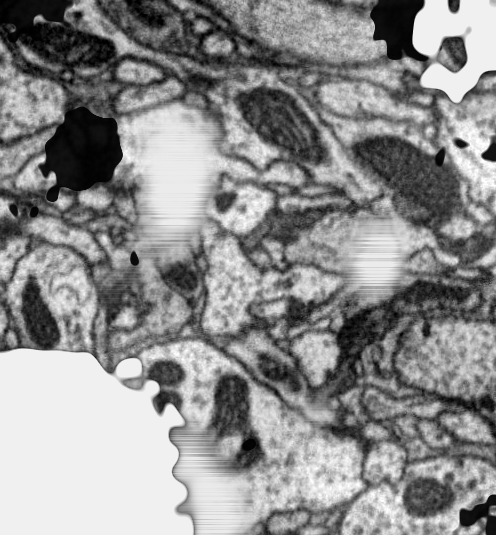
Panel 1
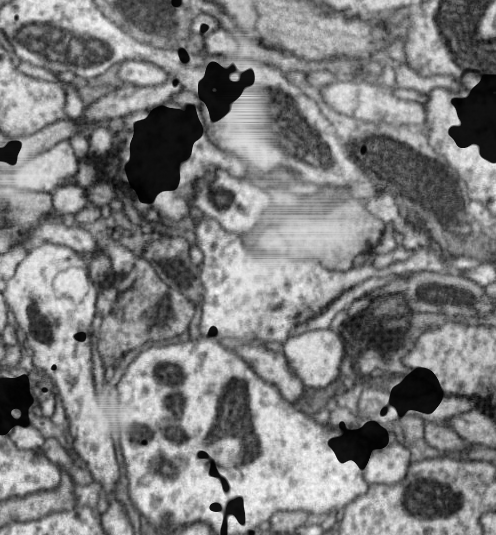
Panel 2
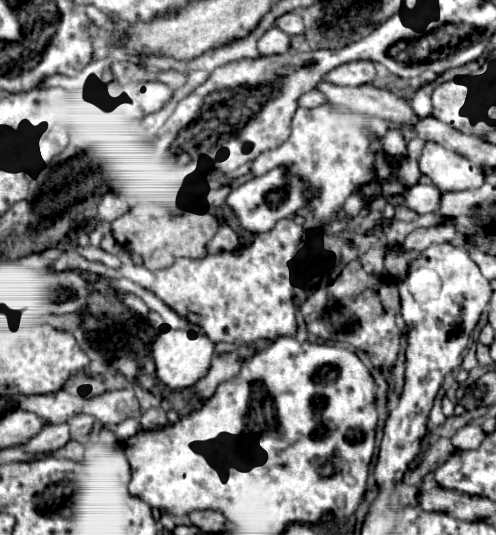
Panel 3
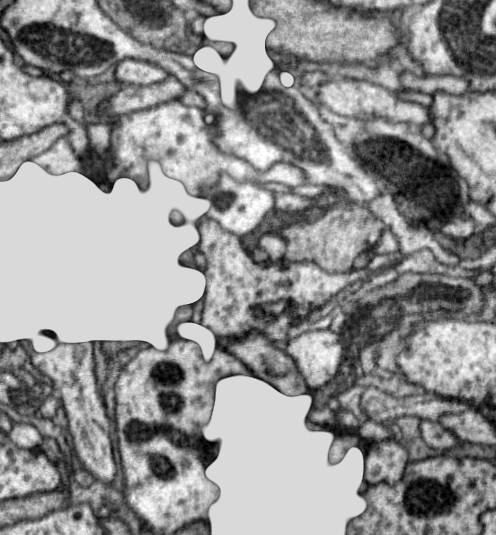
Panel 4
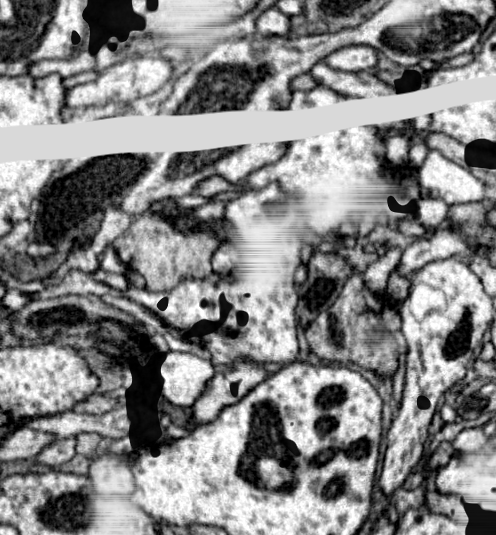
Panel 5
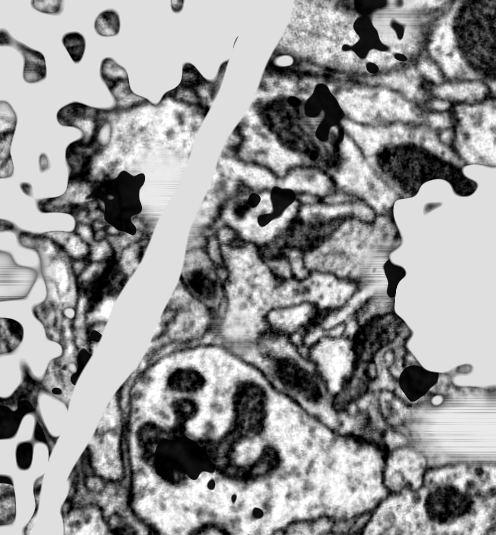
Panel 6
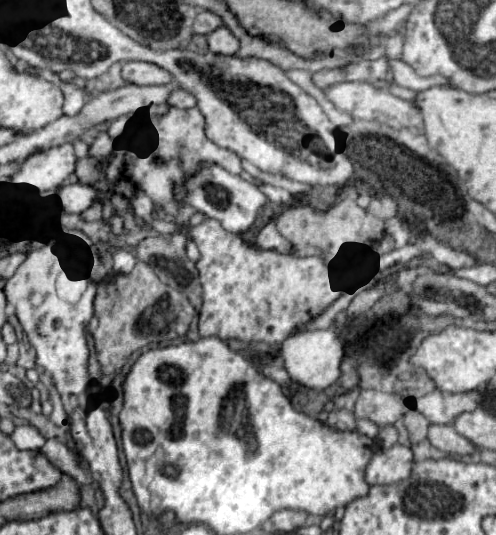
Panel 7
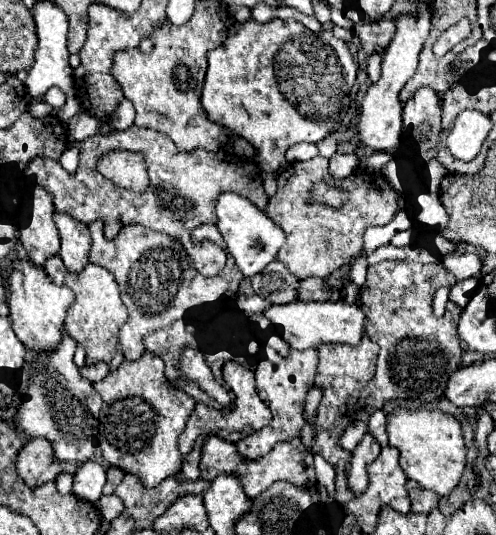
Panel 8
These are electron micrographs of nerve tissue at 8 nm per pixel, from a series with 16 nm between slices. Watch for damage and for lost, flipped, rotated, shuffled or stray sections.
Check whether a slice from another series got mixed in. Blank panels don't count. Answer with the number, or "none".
8

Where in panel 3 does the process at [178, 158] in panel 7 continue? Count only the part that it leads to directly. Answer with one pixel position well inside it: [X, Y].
[327, 151]

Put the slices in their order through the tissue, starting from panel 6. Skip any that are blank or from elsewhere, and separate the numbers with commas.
6, 1, 4, 5, 2, 3, 7

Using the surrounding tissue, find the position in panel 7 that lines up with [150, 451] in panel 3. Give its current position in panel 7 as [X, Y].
[345, 451]

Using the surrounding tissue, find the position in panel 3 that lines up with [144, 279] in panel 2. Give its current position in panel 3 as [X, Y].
[351, 279]

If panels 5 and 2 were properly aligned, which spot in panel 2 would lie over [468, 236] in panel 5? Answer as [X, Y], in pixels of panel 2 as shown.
[29, 223]

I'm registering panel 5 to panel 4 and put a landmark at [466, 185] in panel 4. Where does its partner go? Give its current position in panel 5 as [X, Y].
[32, 203]

